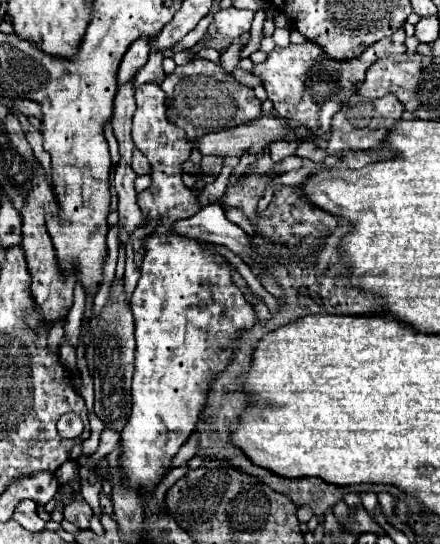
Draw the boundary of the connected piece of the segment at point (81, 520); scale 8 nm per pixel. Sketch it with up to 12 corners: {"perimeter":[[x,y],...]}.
{"perimeter":[[74,492],[64,506],[64,520],[90,528],[92,508]]}

